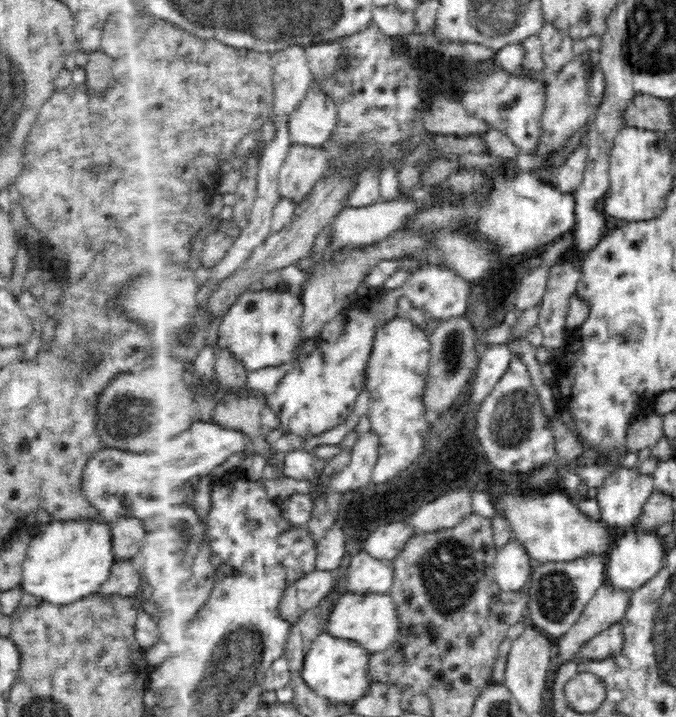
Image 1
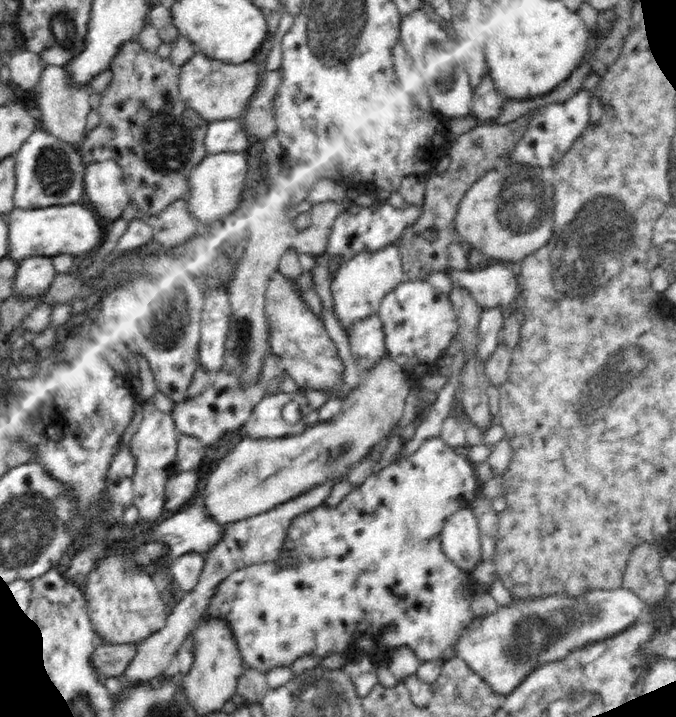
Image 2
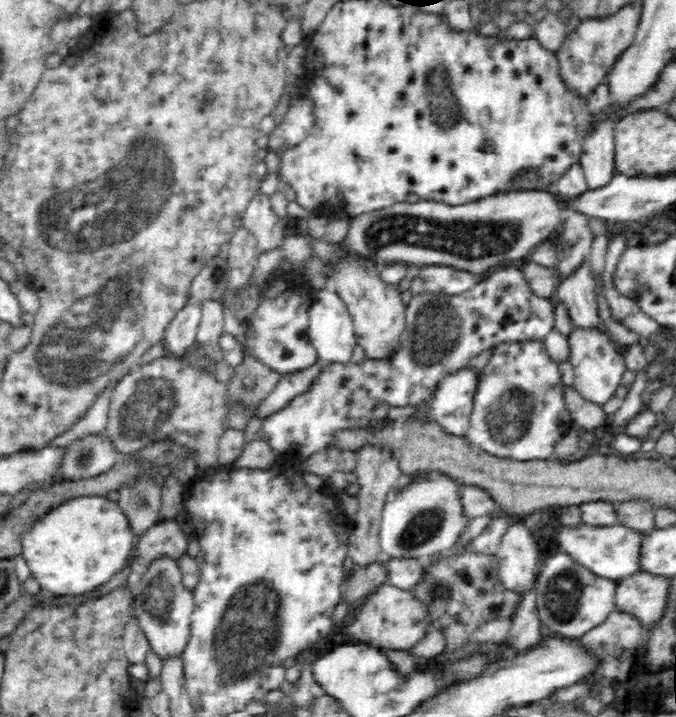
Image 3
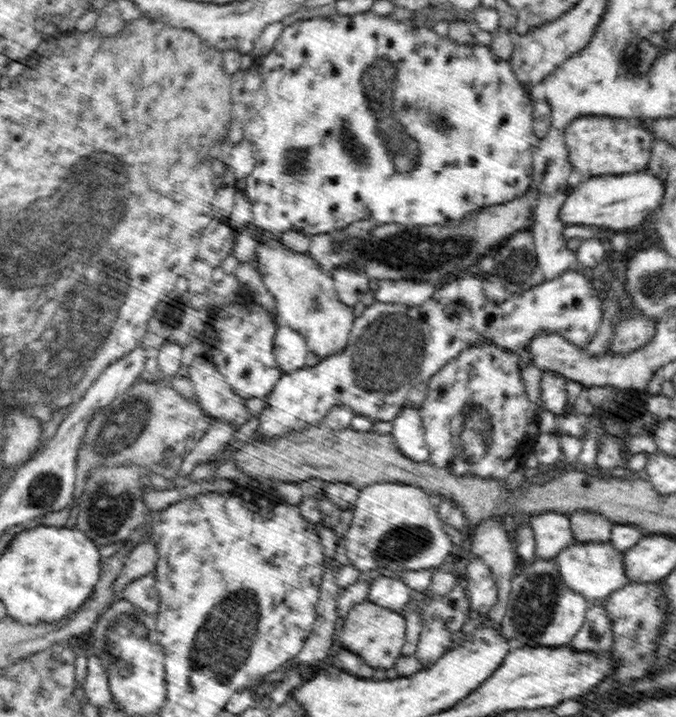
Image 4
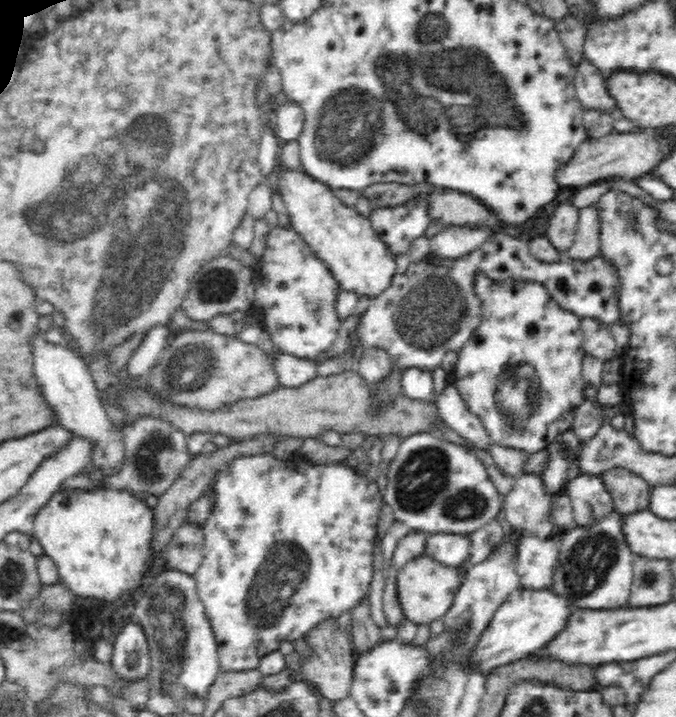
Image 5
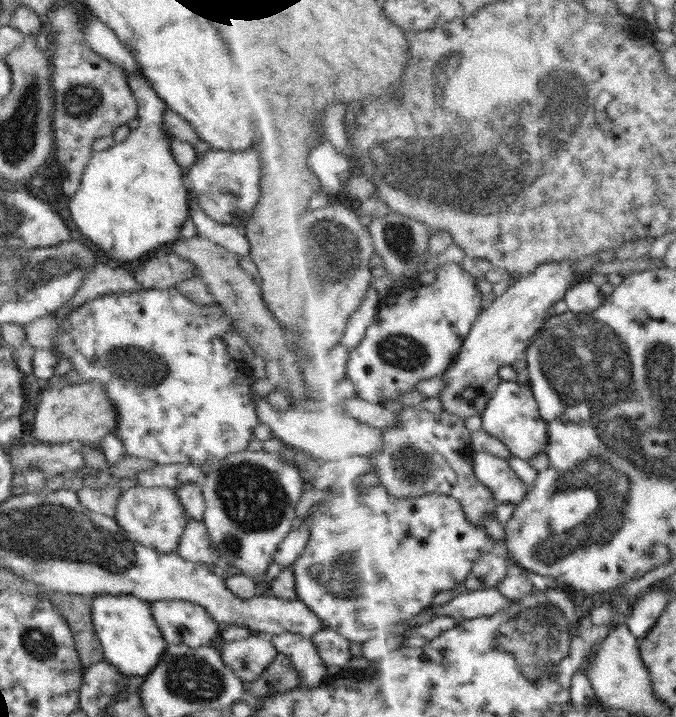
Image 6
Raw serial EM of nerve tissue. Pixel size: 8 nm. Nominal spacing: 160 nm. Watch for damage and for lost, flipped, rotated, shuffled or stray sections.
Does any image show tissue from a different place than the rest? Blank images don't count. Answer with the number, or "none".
none

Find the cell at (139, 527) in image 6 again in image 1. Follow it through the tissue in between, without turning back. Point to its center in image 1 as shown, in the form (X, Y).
(372, 621)

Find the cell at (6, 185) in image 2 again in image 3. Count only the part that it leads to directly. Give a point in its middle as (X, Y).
(643, 595)

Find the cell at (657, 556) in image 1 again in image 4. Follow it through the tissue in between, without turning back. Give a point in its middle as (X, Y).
(654, 557)

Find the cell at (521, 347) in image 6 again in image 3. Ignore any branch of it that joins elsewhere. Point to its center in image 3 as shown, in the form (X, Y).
(377, 309)

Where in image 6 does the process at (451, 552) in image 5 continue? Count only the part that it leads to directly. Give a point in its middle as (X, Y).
(193, 545)

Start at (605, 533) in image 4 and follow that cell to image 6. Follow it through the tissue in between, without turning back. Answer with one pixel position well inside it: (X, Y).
(279, 679)

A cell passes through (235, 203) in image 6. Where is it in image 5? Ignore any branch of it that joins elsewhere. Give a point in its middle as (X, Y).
(69, 390)

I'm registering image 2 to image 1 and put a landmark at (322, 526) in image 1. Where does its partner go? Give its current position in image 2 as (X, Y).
(302, 159)

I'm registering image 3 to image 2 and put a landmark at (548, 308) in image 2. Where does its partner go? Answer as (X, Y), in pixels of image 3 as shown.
(147, 302)

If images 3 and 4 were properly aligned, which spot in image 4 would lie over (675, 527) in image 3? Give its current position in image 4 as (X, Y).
(639, 540)

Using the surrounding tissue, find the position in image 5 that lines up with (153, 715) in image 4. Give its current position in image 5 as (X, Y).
(195, 677)

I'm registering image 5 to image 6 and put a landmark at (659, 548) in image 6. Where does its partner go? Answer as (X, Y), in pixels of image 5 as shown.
(550, 79)

